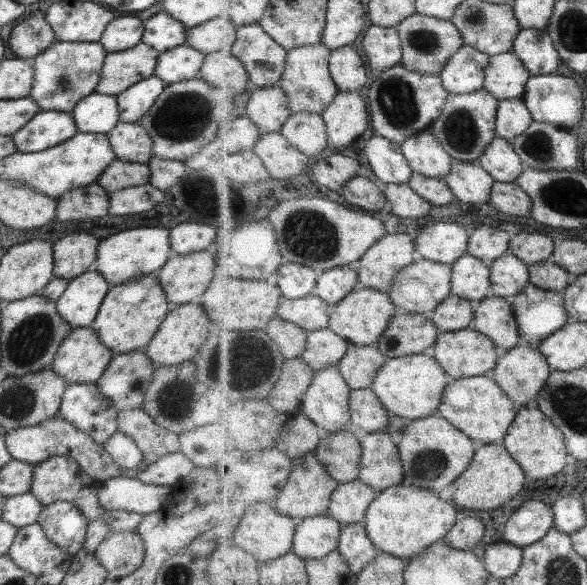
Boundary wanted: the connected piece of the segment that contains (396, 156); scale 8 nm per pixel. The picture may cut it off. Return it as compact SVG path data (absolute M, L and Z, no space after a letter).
M374 134L367 142L364 153L379 182L404 184L413 176L413 169L400 143Z

